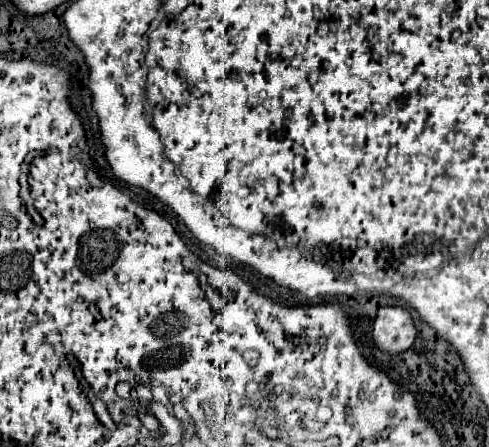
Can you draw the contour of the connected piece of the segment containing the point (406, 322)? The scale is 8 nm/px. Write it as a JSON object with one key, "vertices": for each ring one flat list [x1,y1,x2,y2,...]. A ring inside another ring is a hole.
{"vertices":[[384,306,374,320,374,342,388,354,404,352,416,338,416,326,402,306]]}

